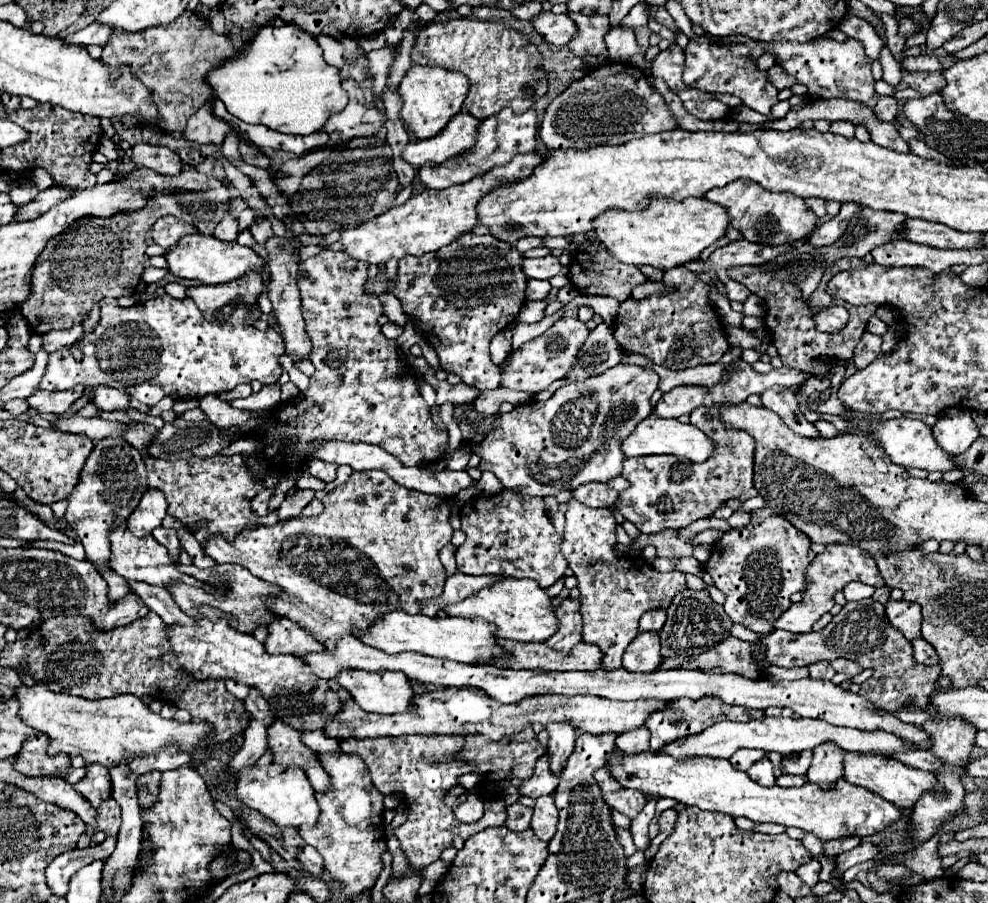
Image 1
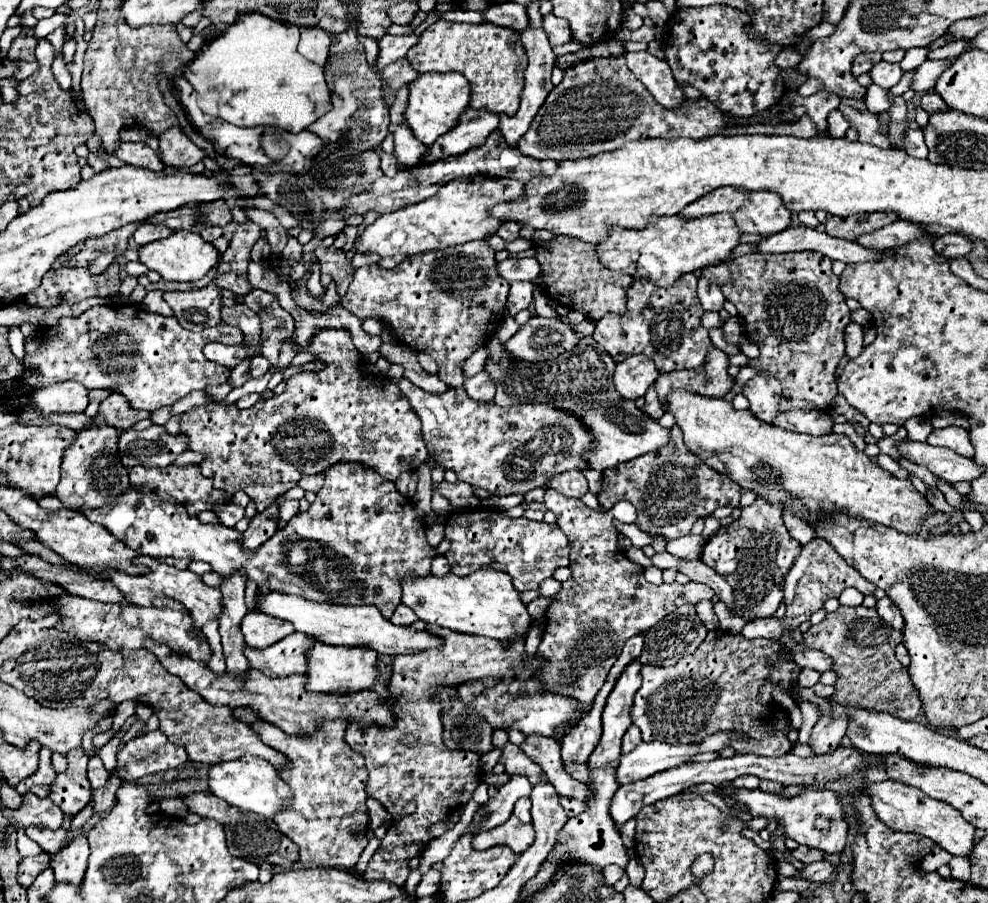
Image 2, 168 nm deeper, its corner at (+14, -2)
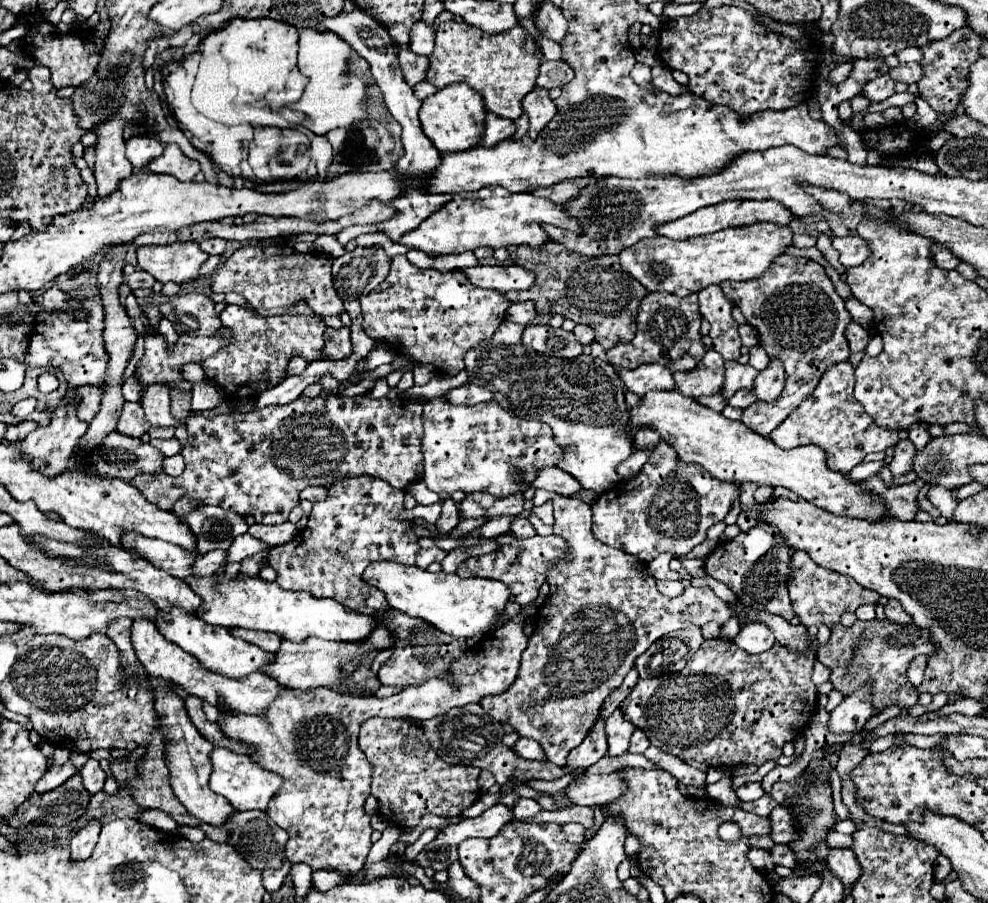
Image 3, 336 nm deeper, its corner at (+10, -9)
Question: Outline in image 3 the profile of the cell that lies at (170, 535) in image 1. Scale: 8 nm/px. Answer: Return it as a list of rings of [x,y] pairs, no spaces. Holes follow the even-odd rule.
[[[213,550],[213,552],[207,552],[207,554],[199,554],[197,564],[195,564],[195,570],[197,570],[197,574],[201,574],[201,576],[209,576],[209,574],[213,574],[217,568],[225,566],[225,562],[227,562],[227,552],[223,552],[223,550]]]

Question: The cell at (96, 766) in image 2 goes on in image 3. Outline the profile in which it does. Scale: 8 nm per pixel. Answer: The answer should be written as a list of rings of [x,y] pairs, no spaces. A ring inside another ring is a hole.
[[[89,758],[85,762],[85,766],[81,768],[81,778],[83,778],[83,786],[89,794],[97,794],[99,790],[103,790],[103,784],[105,784],[105,772],[101,770],[99,762]]]

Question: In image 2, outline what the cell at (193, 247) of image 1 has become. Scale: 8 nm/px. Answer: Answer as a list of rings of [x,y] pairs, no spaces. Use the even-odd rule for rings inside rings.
[[[177,231],[167,239],[159,239],[141,247],[139,261],[145,263],[151,271],[157,271],[165,281],[199,281],[221,261],[221,253],[215,249],[215,245],[203,241],[201,235]]]

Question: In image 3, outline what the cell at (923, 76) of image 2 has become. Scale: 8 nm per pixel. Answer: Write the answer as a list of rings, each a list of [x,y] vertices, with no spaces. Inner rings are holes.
[[[903,92],[903,94],[893,94],[893,96],[889,96],[887,100],[883,100],[883,102],[879,102],[879,106],[881,106],[881,110],[887,110],[887,108],[891,108],[891,106],[905,106],[905,104],[909,104],[909,102],[913,102],[917,96],[911,96],[911,94],[907,94],[907,92]]]

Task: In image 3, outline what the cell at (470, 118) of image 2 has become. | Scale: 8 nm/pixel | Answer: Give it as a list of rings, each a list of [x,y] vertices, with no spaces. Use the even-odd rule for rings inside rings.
[[[487,112],[485,132],[481,138],[481,146],[495,146],[497,142],[511,138],[515,134],[515,122],[509,118],[501,118],[493,112]]]

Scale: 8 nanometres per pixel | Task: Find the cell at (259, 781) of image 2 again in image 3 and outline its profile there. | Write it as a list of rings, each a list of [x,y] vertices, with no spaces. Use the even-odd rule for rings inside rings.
[[[215,748],[211,754],[211,764],[213,764],[213,772],[209,780],[211,790],[215,794],[225,796],[237,810],[265,810],[269,800],[283,784],[283,778],[279,774],[261,768],[247,754],[235,754],[227,748]]]

